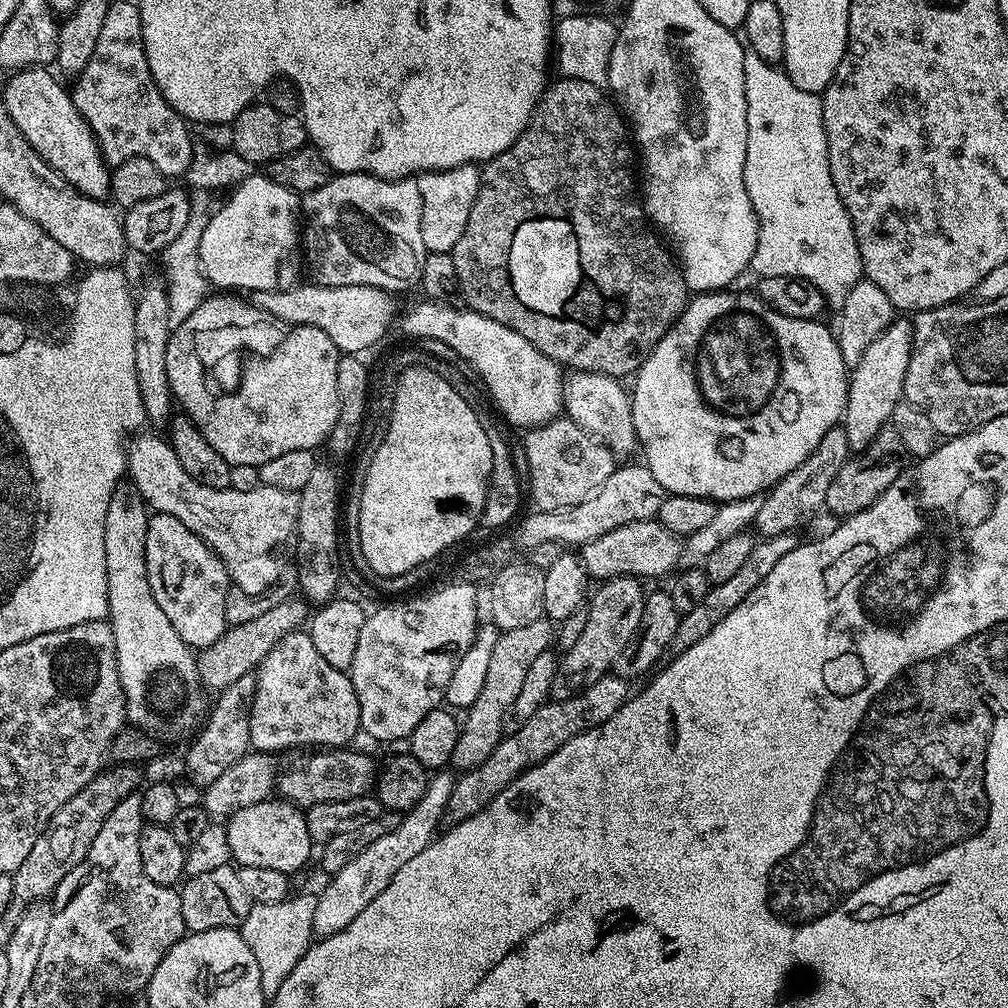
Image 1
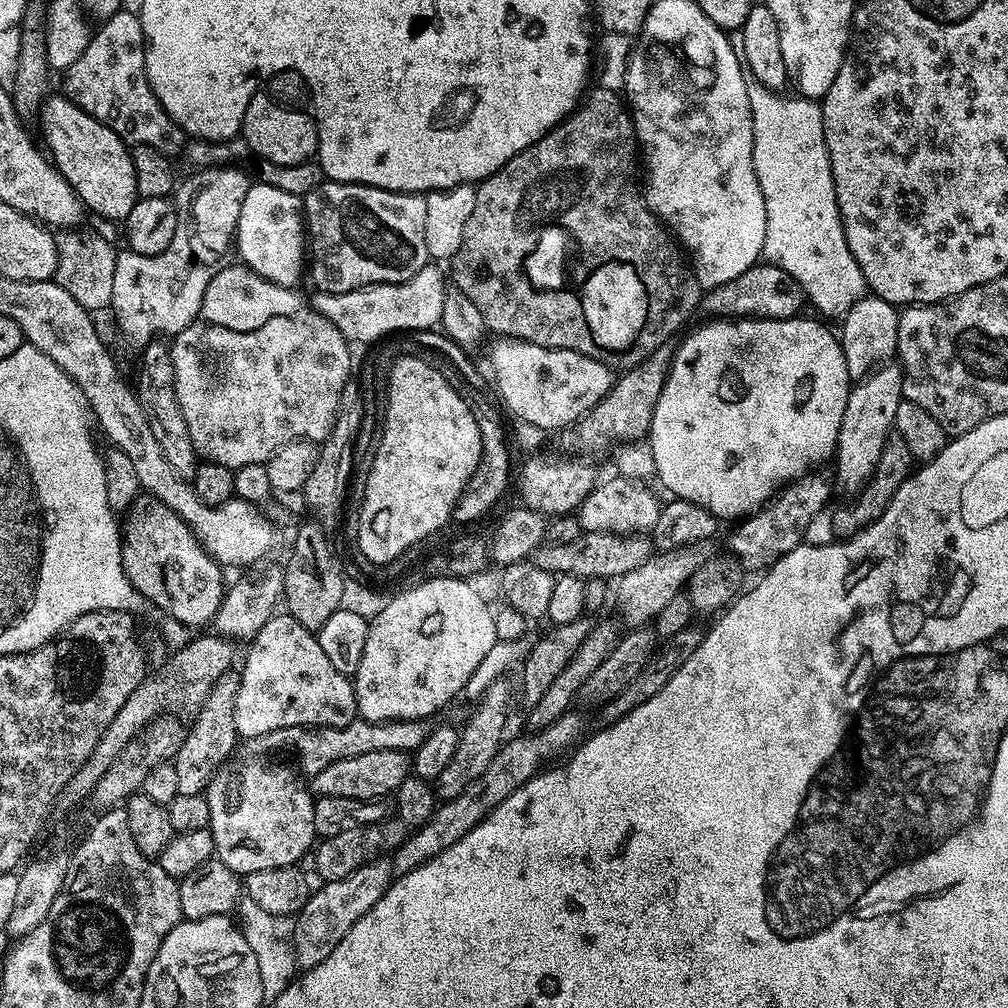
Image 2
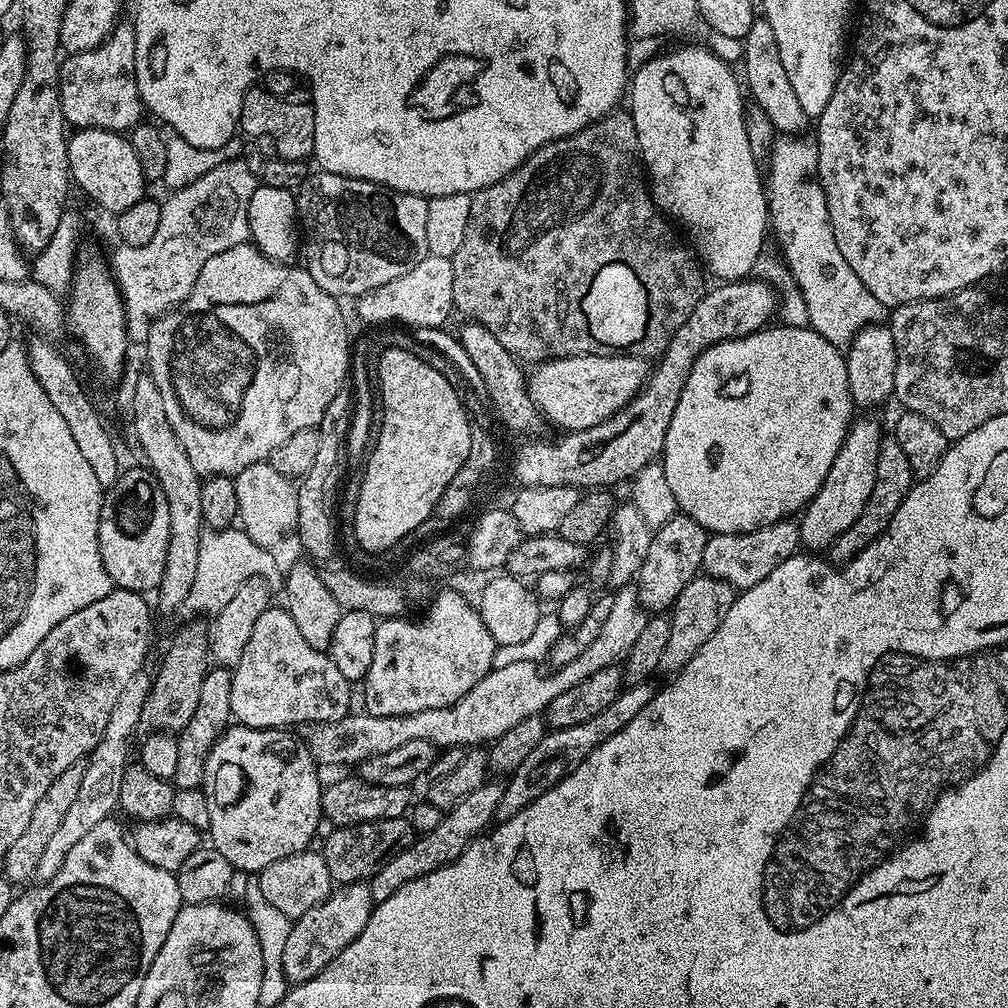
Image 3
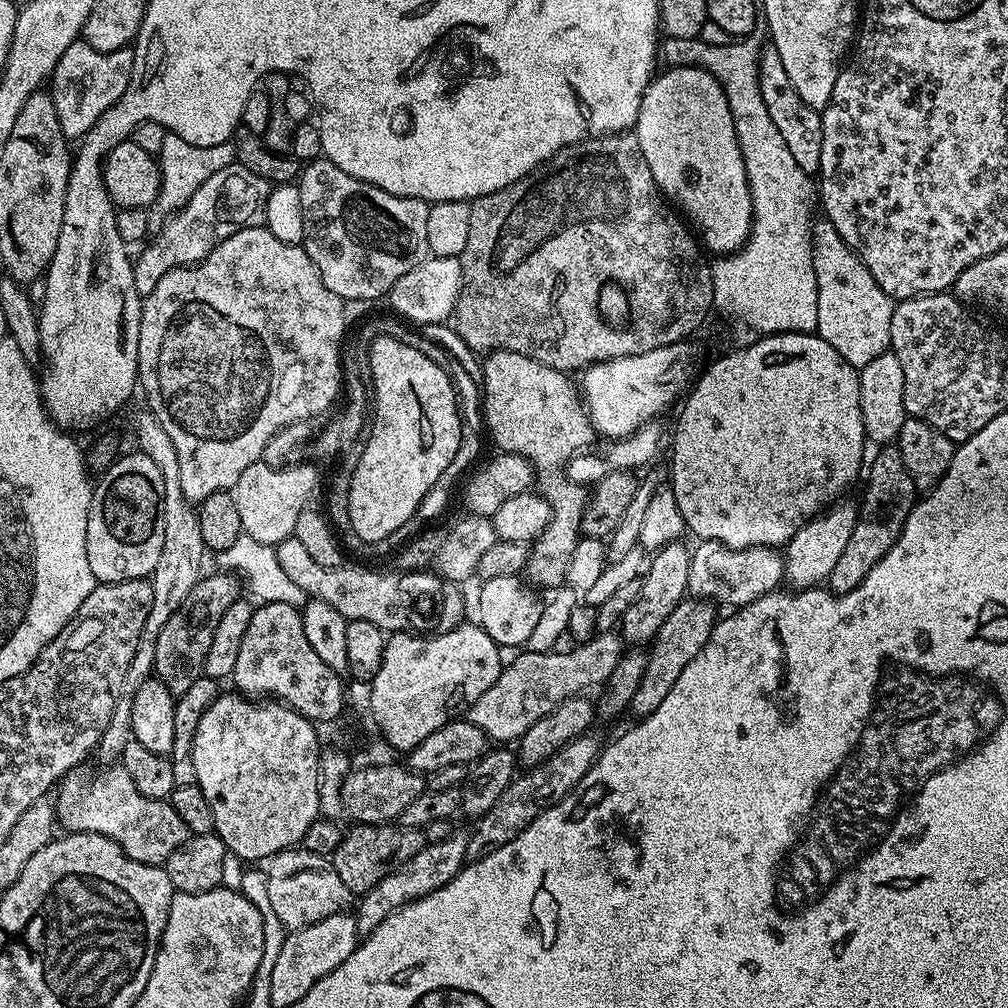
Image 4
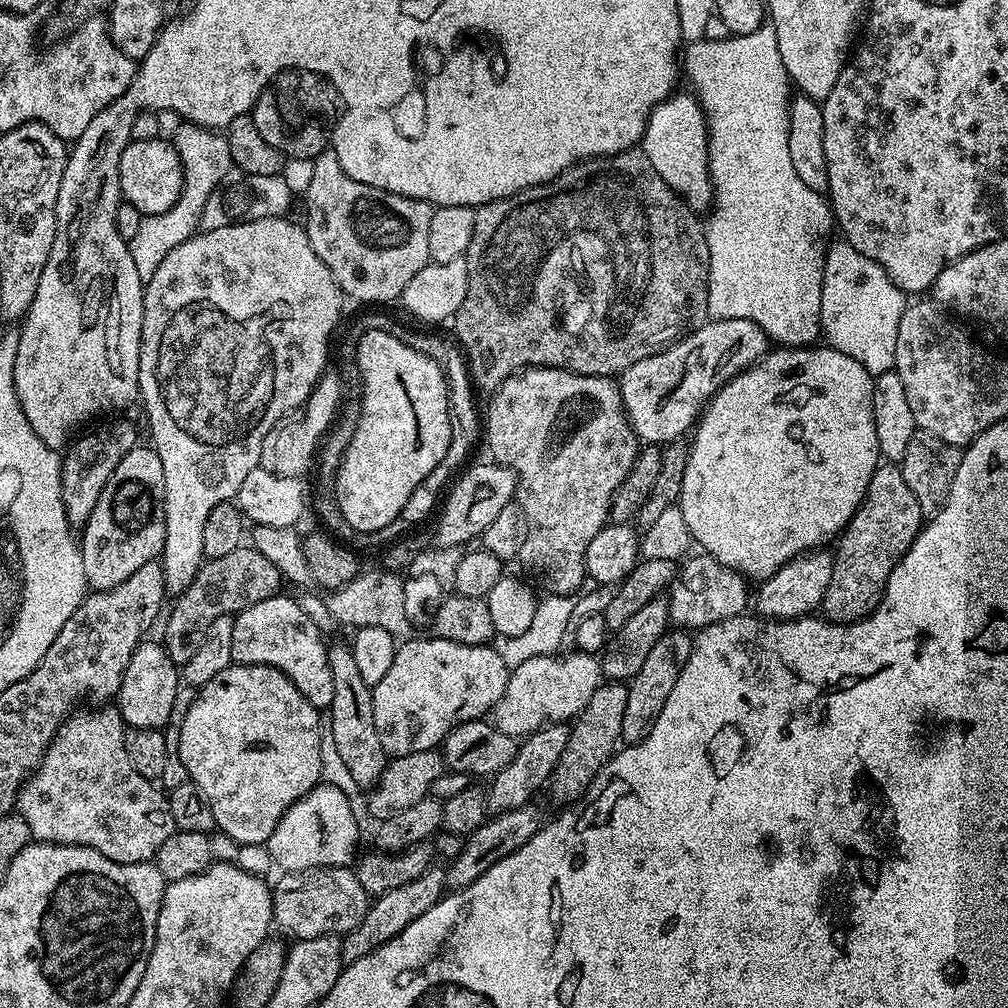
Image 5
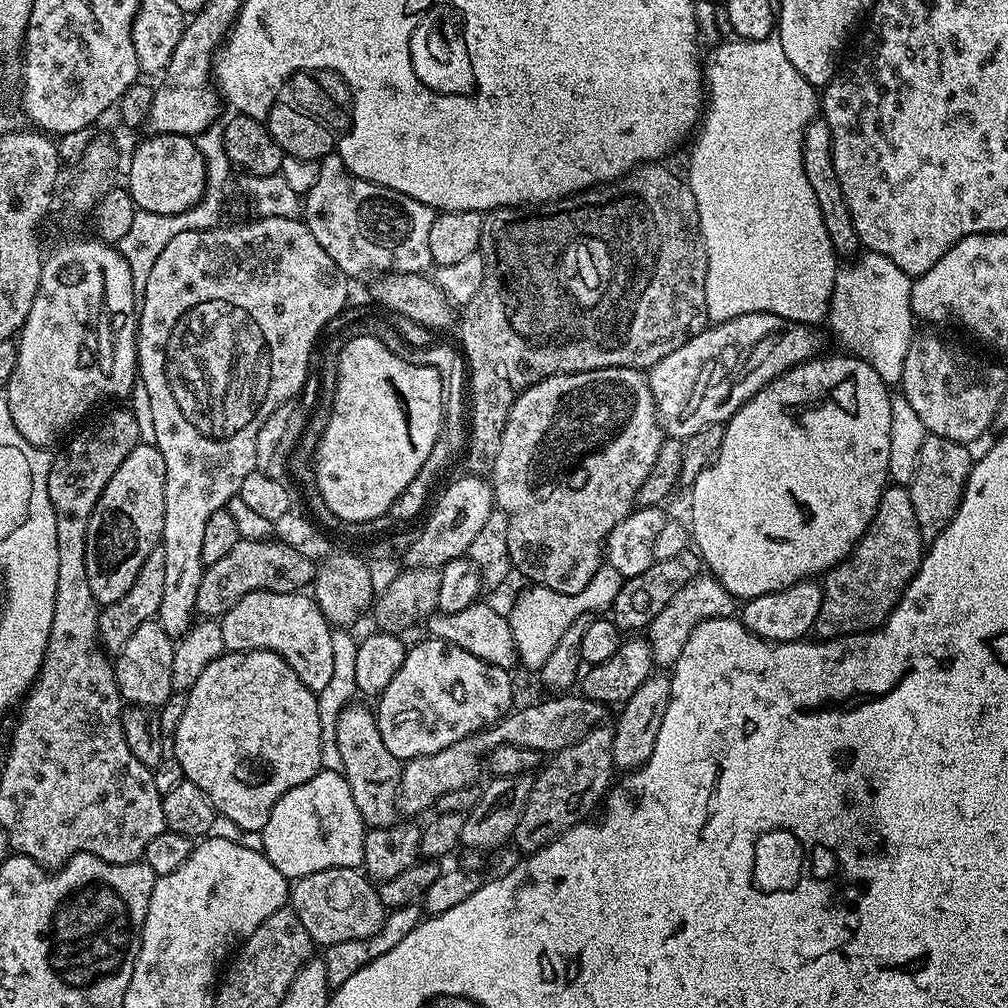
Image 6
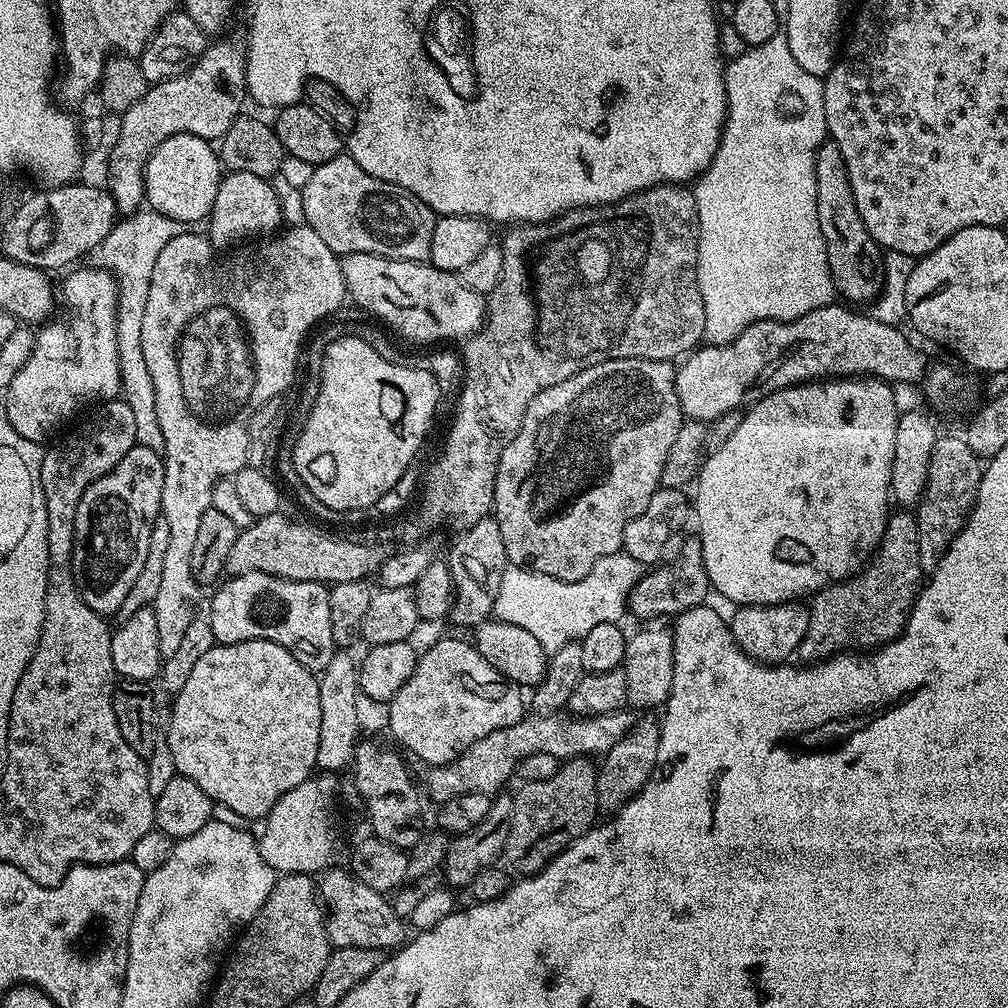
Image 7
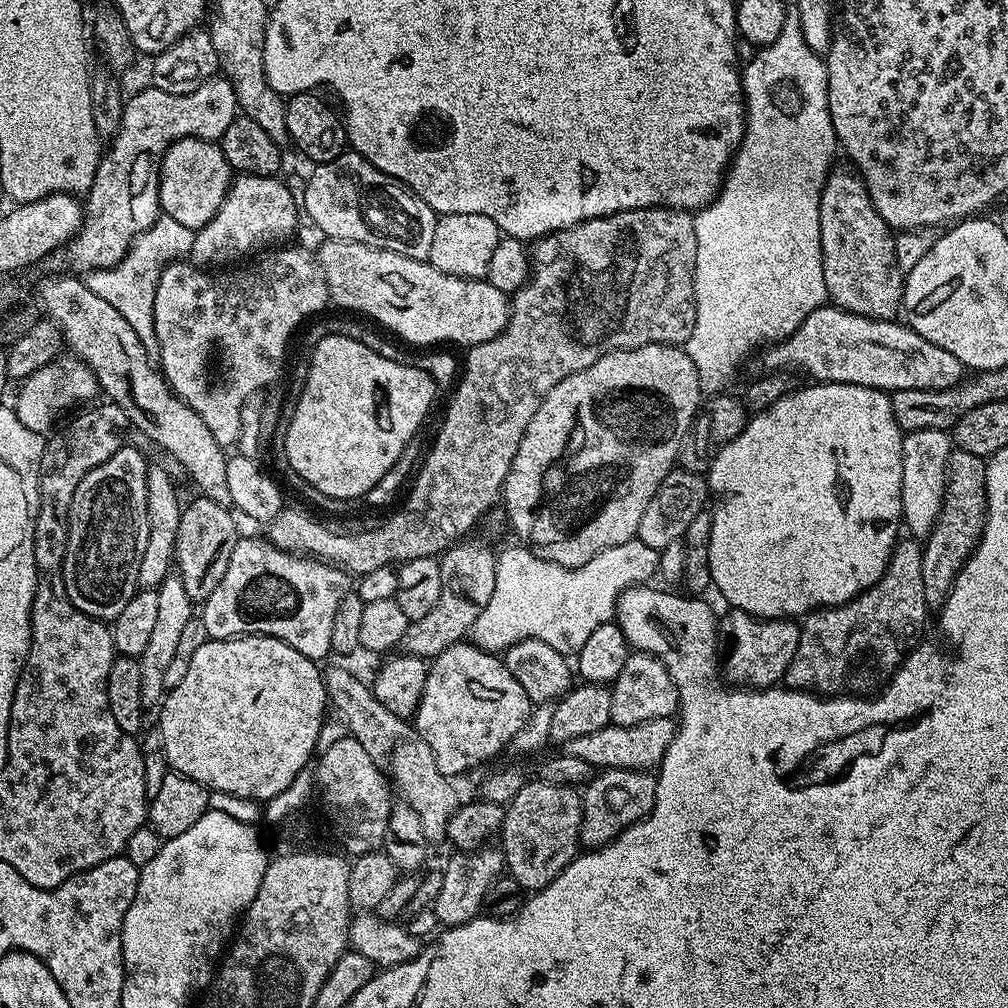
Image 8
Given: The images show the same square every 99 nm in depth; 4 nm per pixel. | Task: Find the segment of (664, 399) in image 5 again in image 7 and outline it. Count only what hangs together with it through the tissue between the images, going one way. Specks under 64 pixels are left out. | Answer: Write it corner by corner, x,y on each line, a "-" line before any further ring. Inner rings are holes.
833,302
793,320
759,320
742,330
742,334
728,344
697,347
676,368
676,393
681,412
689,420
711,422
727,412
751,406
771,392
781,392
794,384
824,382
829,378
879,378
896,386
908,384
911,380
923,381
926,375
924,356
900,333
897,325
883,324
871,314
862,316
858,313
861,311
843,306
848,307

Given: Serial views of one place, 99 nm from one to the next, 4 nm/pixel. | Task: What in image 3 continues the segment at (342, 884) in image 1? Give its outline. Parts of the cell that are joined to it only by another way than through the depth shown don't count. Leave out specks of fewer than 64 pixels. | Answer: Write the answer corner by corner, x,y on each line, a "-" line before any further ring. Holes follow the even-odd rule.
367,883
345,884
337,887
321,904
293,920
282,957
282,970
289,985
314,978
327,964
334,962
334,958
362,934
362,926
366,926
373,907
372,889

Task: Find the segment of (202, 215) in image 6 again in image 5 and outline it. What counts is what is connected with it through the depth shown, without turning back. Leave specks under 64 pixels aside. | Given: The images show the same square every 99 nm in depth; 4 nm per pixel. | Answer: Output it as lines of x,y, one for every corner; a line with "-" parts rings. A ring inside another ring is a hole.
180,122
176,128
176,136
171,137
171,142
178,152
184,171
184,181
178,194
178,202
174,202
174,206
170,206
170,210
162,214
144,216
138,231
134,233
134,238
128,241
130,258
134,258
134,266
138,266
141,278
150,277
154,270
158,270
162,258
166,258
174,242
188,240
196,235
200,228
200,215
206,208
207,199
234,168
227,135
219,131
203,128
191,122

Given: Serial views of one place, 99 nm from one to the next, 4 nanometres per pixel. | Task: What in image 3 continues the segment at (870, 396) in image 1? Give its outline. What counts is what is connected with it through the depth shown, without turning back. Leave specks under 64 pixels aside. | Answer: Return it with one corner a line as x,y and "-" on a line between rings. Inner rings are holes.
864,414
853,419
848,428
846,438
842,442
842,450
838,450
838,458
834,458
834,466
830,466
830,474
826,474
826,482
814,494
814,498
803,509
799,519
800,542
808,550
827,550
843,532
850,530
854,522
858,522
858,514
862,514
862,506
866,506
866,498
870,498
870,490
874,490
874,482
878,474
878,450
882,439
880,424
871,420
871,415

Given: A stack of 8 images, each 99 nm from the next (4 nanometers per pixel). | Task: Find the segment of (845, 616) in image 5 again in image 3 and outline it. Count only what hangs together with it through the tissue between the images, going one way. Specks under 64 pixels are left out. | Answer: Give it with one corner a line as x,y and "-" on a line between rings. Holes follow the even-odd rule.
888,434
880,441
878,450
878,474
874,482
874,490
870,490
870,498
866,498
866,506
862,506
862,514
858,514
858,522
850,526
841,536
835,540
832,547
827,549
826,556
831,563
843,566
859,554
863,548
870,546
886,530
890,518
902,506
906,494
912,488
914,477
910,470
910,461
906,458
906,453
902,451
902,446
898,446
895,435

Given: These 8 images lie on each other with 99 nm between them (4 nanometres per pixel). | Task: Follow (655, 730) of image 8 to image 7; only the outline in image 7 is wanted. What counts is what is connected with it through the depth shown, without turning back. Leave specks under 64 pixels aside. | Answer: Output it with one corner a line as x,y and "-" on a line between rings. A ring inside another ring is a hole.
561,710
525,715
524,719
514,722
514,726
506,726
502,730
486,734
486,738
478,738
478,742
470,745
456,760
429,767
428,796
436,800
437,805
441,805
450,798
458,798
458,794
499,793
503,789
500,787
508,779
513,779
522,758
530,758
530,754
535,752
550,754
561,762
576,757
603,757
604,753
618,746
621,738
633,731
634,716
631,714
633,715
631,711
621,710
597,716
578,716

